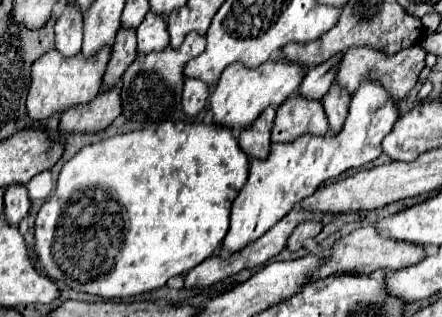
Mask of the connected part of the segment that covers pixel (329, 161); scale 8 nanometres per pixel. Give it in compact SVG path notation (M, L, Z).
M364 82L350 102L350 112L340 134L332 136L300 136L288 144L272 144L266 160L252 160L244 188L236 196L230 212L230 230L222 240L220 256L232 256L244 250L250 242L266 234L278 220L282 220L302 198L310 196L326 180L338 178L350 168L360 168L382 154L382 138L398 120L396 104L378 82Z

